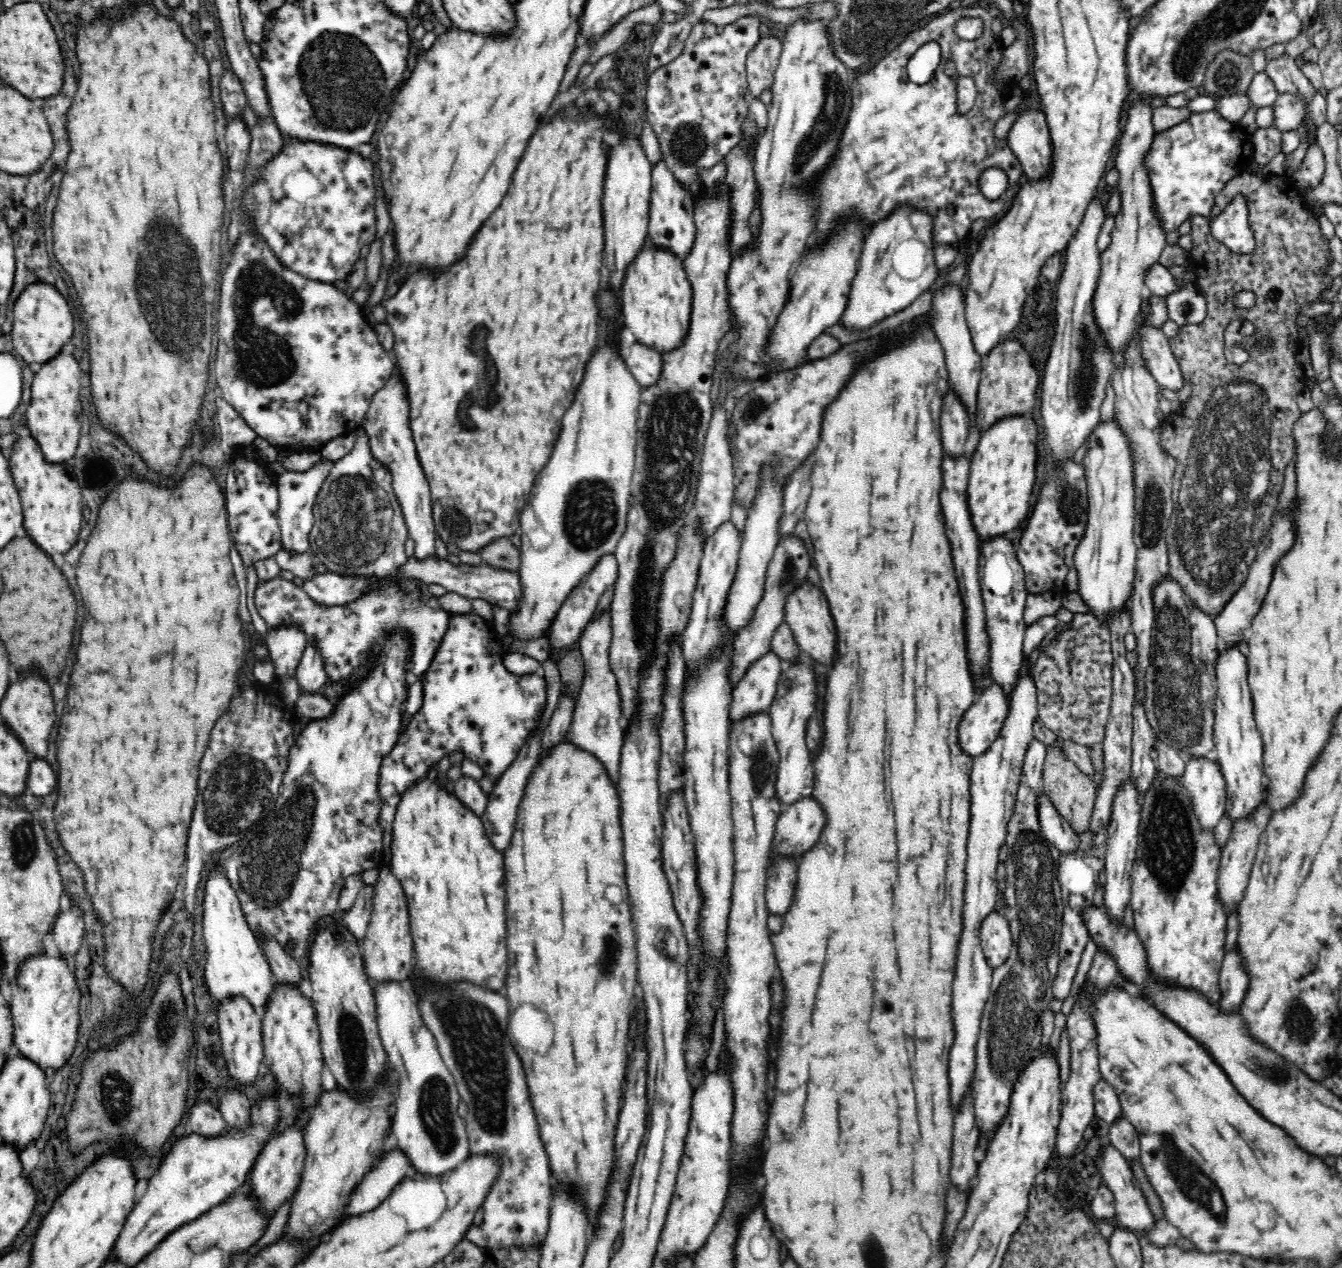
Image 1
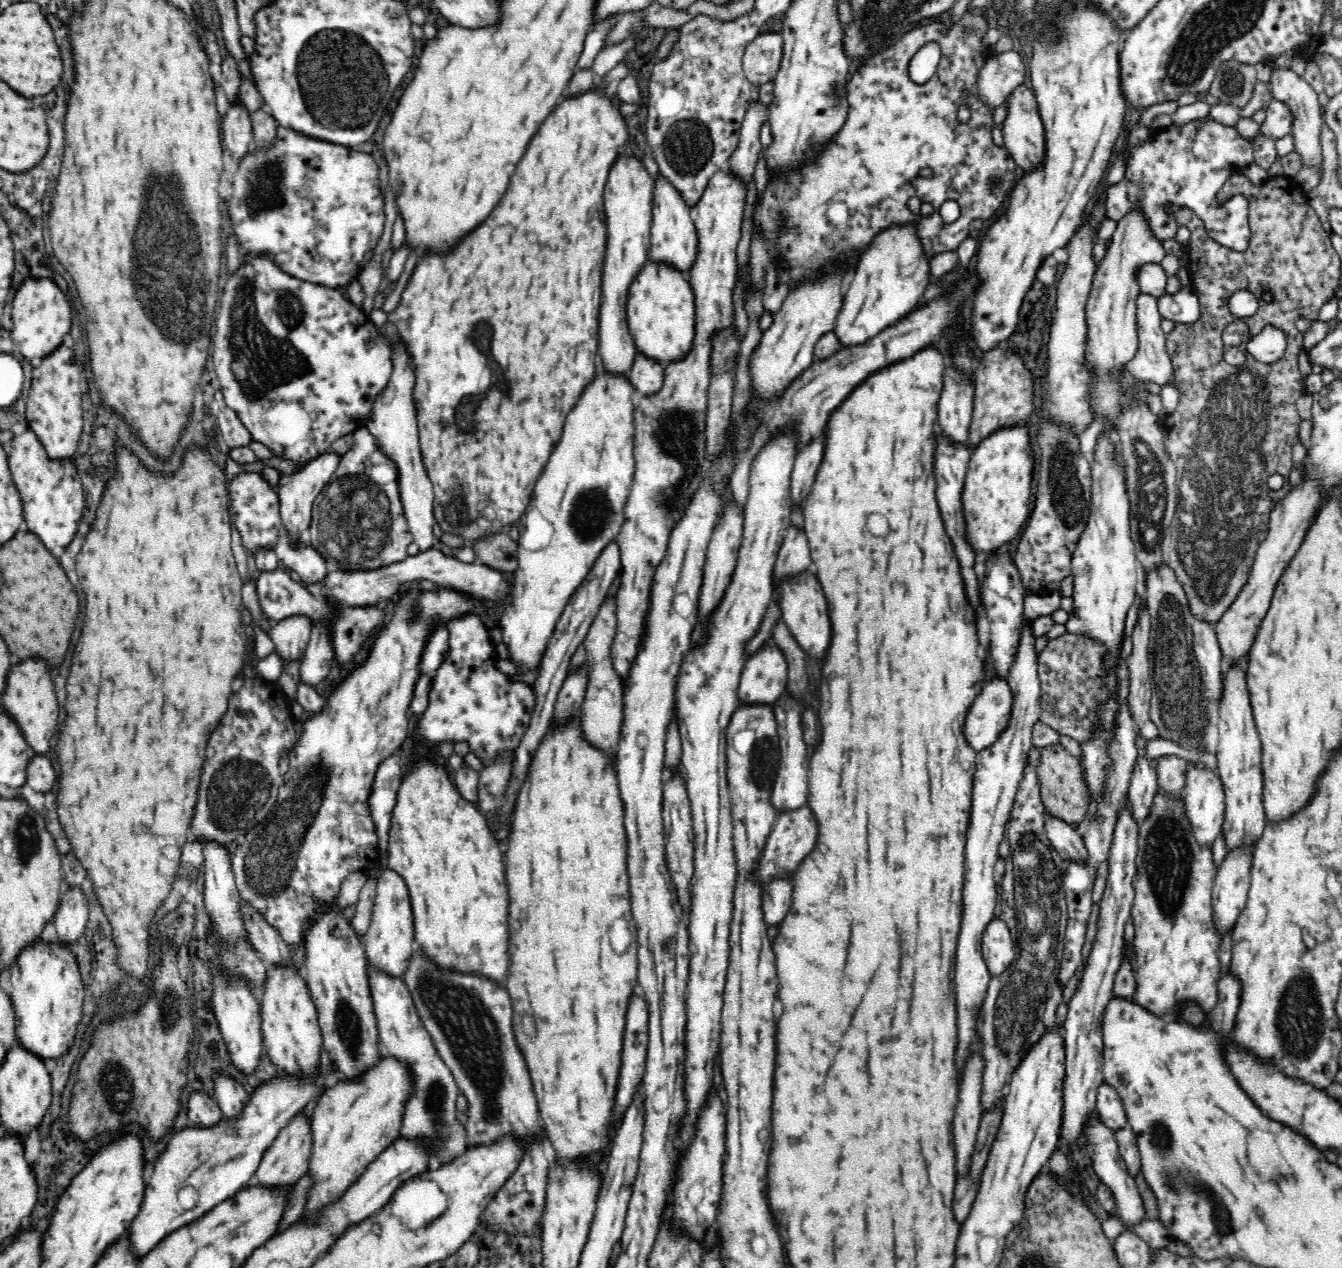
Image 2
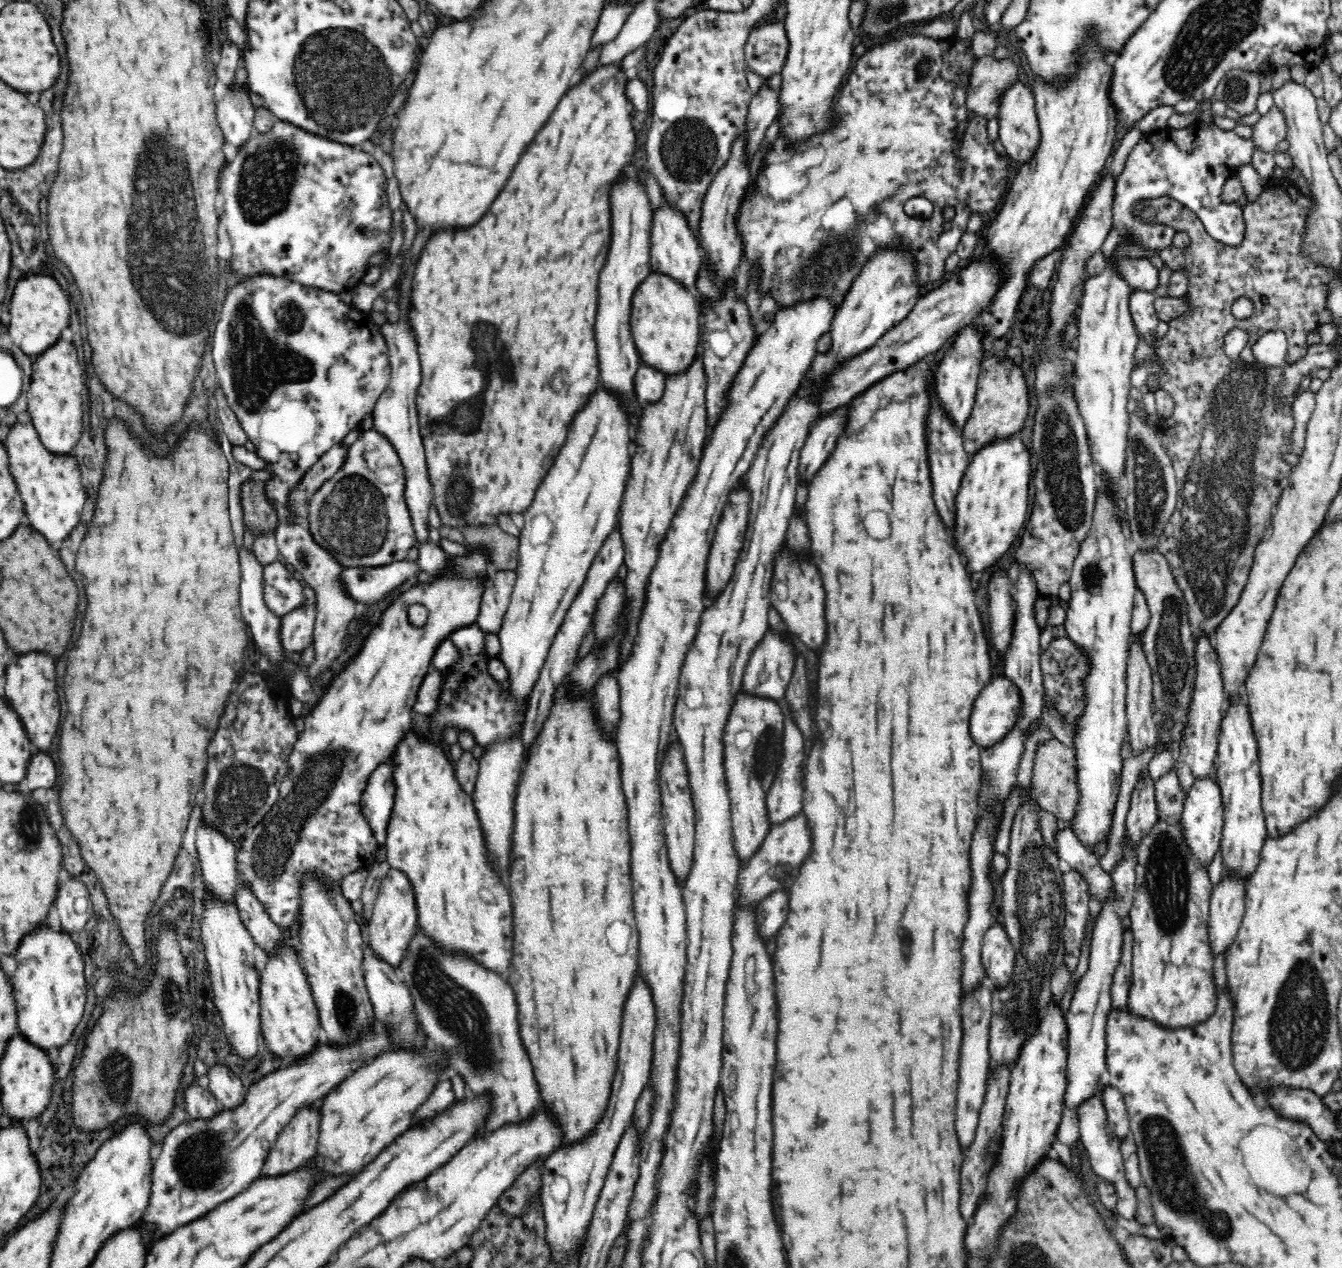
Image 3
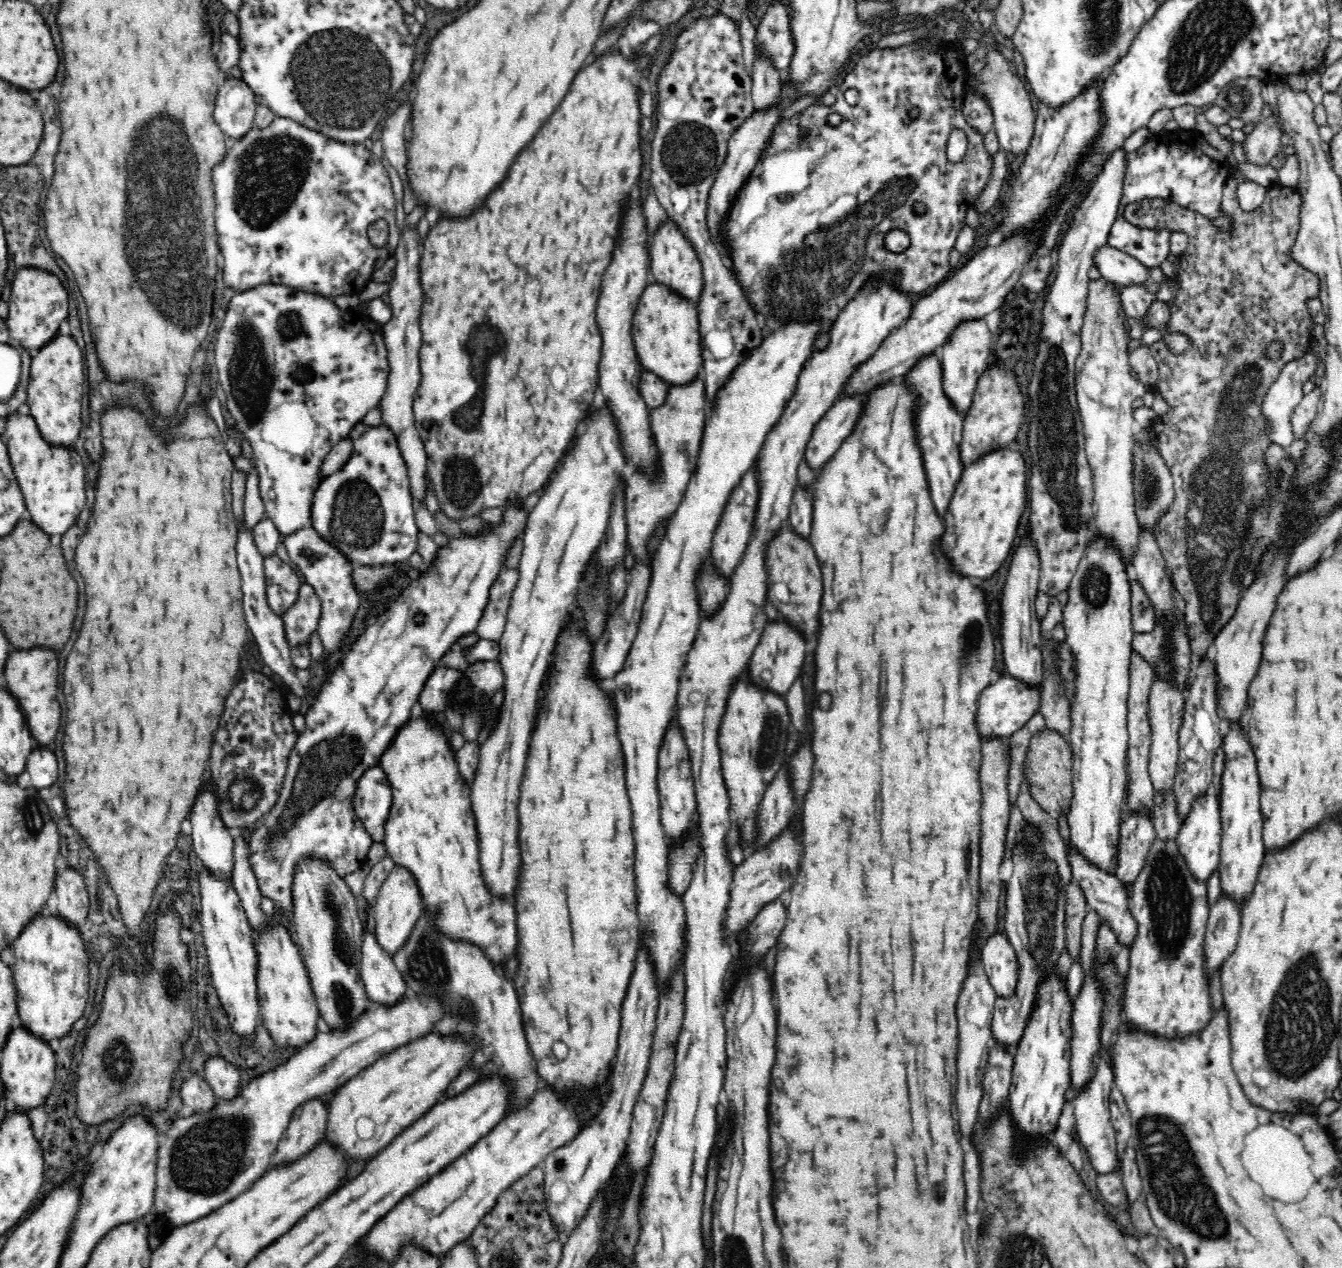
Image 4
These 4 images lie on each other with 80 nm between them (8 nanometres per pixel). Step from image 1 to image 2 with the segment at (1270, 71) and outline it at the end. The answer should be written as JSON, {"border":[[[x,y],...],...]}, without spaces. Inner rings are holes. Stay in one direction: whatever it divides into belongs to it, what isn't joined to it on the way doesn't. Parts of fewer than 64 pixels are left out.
{"border":[[[1291,68],[1289,70],[1277,70],[1271,73],[1272,96],[1273,99],[1288,105],[1290,113],[1292,113],[1292,135],[1294,152],[1298,153],[1302,161],[1302,167],[1306,166],[1311,170],[1317,170],[1321,174],[1321,181],[1326,176],[1326,169],[1324,169],[1324,156],[1321,147],[1321,130],[1324,126],[1325,119],[1320,113],[1320,105],[1318,104],[1318,95],[1312,89],[1304,78],[1298,77],[1295,71]]]}

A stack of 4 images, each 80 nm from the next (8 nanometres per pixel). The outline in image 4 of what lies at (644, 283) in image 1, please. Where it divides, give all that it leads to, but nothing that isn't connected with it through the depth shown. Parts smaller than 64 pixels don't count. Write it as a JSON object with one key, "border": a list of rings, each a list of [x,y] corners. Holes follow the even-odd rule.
{"border":[[[651,280],[635,308],[632,328],[634,348],[644,371],[660,377],[670,387],[690,384],[702,375],[703,360],[707,355],[702,346],[699,312],[696,305],[692,305],[688,300],[677,296],[667,286]]]}

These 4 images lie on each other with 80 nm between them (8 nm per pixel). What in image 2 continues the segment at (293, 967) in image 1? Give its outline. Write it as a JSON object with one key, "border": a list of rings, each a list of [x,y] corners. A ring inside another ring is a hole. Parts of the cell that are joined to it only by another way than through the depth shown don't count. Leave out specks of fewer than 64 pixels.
{"border":[[[242,899],[240,915],[252,946],[262,952],[266,962],[270,962],[268,968],[284,966],[290,962],[290,946],[274,927],[265,922],[265,916],[257,908]]]}

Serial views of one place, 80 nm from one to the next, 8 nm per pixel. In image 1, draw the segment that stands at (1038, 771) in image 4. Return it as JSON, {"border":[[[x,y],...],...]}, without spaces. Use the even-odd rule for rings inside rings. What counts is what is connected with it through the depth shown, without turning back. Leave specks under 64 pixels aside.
{"border":[[[1054,744],[1046,746],[1042,778],[1042,792],[1046,795],[1046,799],[1050,799],[1050,802],[1052,802],[1056,811],[1058,811],[1058,813],[1060,813],[1060,815],[1062,815],[1079,834],[1088,830],[1098,788],[1091,777],[1084,774],[1076,766],[1076,763],[1072,762],[1072,760],[1067,757],[1060,746]]]}

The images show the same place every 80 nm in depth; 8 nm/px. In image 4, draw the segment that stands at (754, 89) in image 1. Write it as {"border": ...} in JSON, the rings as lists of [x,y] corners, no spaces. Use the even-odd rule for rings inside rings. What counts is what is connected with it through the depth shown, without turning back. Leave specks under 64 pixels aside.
{"border":[[[773,1],[757,27],[757,46],[773,60],[776,68],[788,68],[795,53],[789,6]]]}

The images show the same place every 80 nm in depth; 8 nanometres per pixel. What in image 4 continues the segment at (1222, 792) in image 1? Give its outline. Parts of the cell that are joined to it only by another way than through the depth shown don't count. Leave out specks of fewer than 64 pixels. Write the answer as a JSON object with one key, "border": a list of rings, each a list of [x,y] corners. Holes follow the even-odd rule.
{"border":[[[1210,789],[1203,797],[1194,801],[1191,811],[1183,820],[1179,833],[1175,838],[1178,851],[1182,853],[1186,865],[1188,865],[1188,871],[1196,881],[1207,884],[1207,880],[1212,876],[1212,873],[1219,868],[1221,836],[1220,801],[1213,789]]]}

